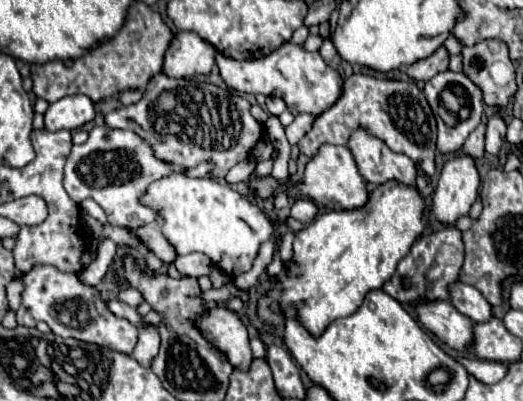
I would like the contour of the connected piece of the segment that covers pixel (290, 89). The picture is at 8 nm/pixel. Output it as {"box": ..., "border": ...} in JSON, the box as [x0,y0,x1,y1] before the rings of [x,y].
{"box":[215,43,343,115],"border":[[[285,43],[271,55],[263,59],[255,59],[255,61],[235,61],[217,53],[215,63],[219,67],[221,79],[227,83],[228,87],[237,89],[241,93],[251,93],[251,95],[263,93],[263,95],[281,97],[293,115],[323,113],[339,99],[341,85],[343,85],[343,79],[339,77],[339,73],[323,61],[319,51],[313,51],[313,53],[305,51],[303,45],[295,45],[295,43]]]}

